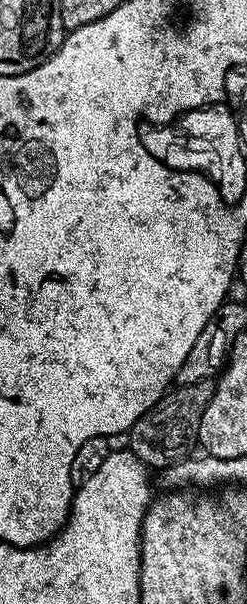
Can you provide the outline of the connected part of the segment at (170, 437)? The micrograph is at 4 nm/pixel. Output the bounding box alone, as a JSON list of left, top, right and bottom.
[128,380,215,468]

